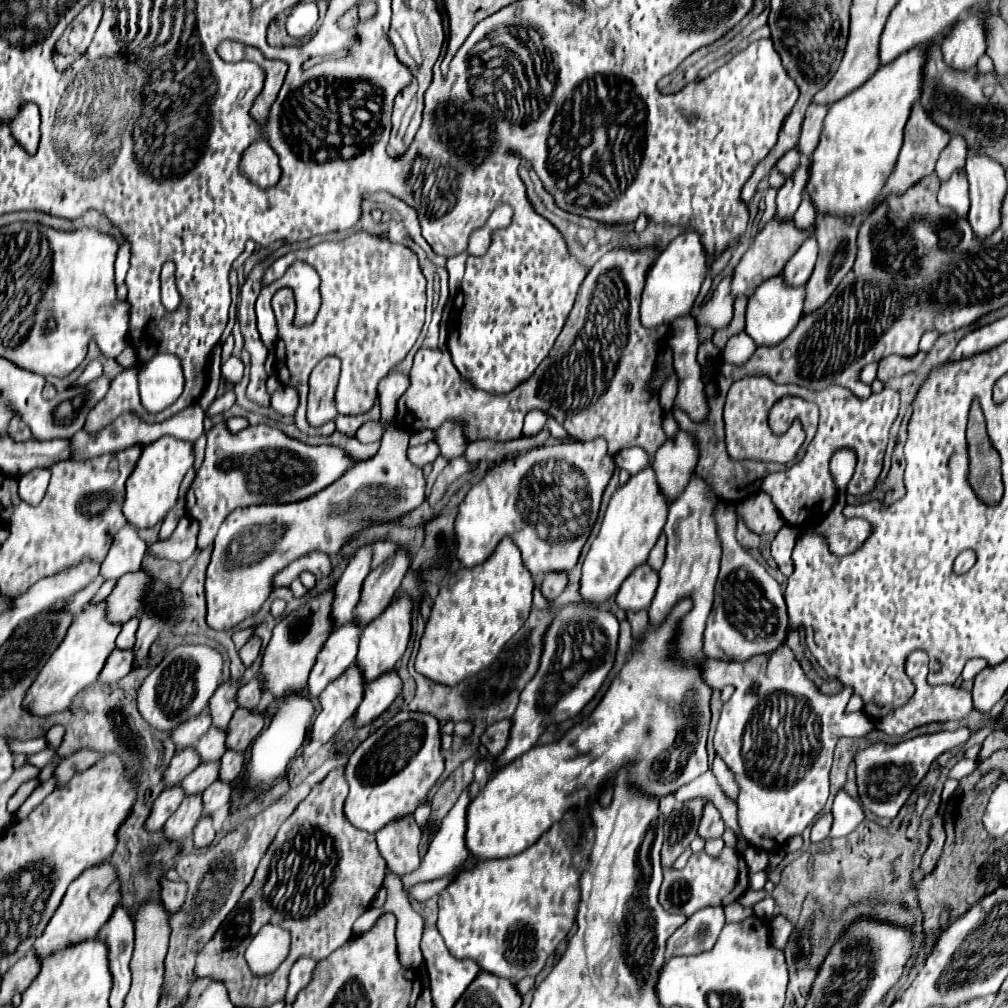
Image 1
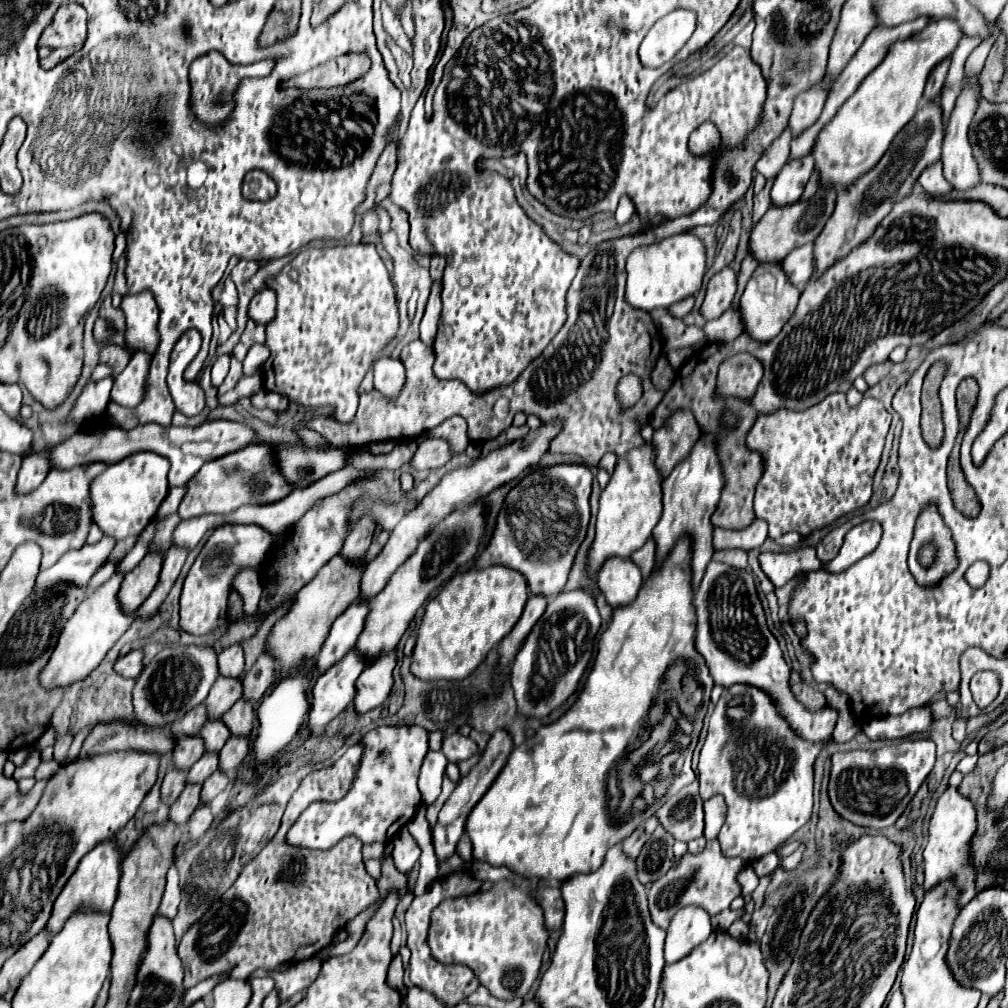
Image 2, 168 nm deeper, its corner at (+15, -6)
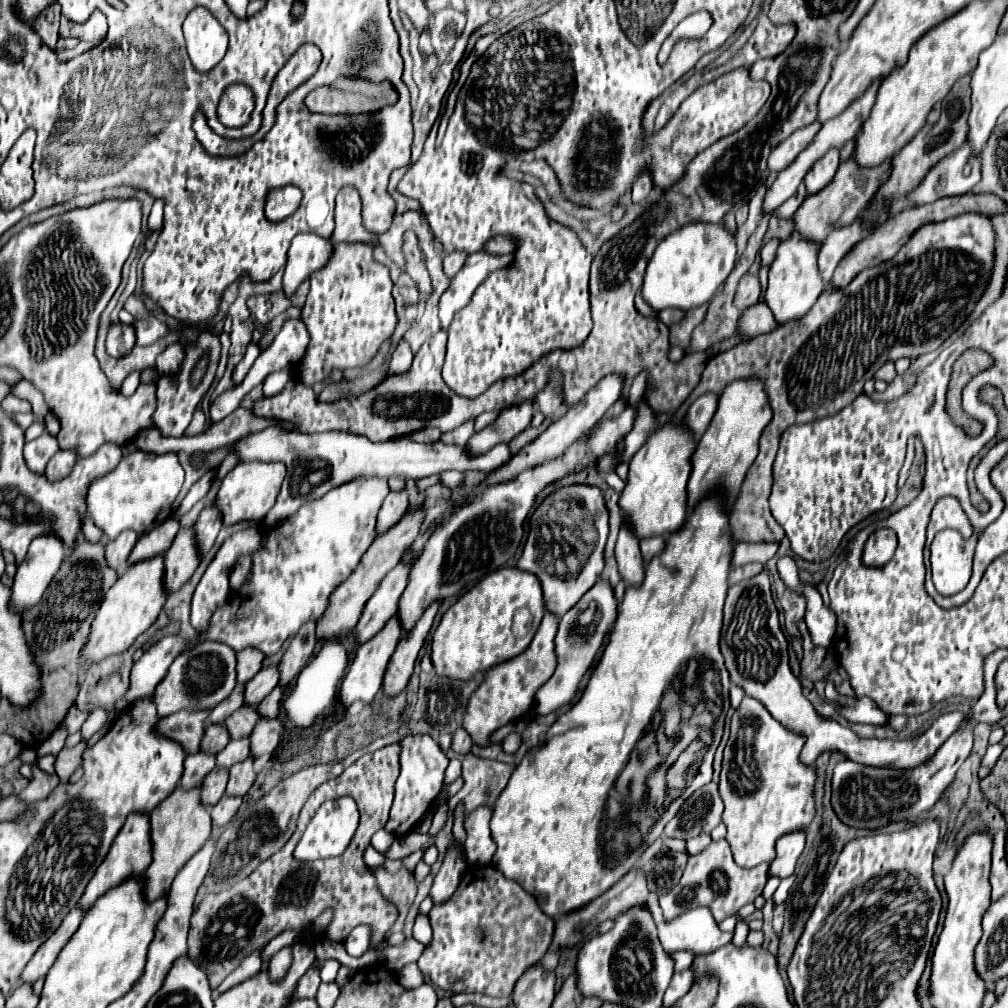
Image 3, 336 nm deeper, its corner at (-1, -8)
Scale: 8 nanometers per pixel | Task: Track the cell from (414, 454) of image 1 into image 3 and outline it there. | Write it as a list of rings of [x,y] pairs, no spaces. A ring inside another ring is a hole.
[[[524,401],[520,405],[504,409],[492,425],[474,433],[474,437],[466,445],[468,451],[476,455],[492,449],[496,443],[512,441],[518,433],[522,433],[530,425],[532,413],[534,413],[534,401]]]

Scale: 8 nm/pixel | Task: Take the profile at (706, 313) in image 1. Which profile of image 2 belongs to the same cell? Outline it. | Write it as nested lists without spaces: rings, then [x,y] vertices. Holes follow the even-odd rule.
[[[730,267],[718,271],[706,287],[706,297],[700,307],[700,313],[706,321],[718,319],[732,303],[736,293],[736,273]]]

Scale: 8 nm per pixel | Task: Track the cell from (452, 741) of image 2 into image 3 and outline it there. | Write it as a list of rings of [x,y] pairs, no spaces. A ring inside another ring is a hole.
[[[460,727],[454,737],[452,737],[452,751],[454,753],[468,753],[472,749],[472,739],[468,737],[468,733]]]

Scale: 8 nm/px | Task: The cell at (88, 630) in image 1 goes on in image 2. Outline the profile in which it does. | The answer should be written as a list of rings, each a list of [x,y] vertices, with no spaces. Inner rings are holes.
[[[114,575],[110,581],[100,585],[88,599],[84,599],[80,607],[76,607],[74,615],[68,619],[68,623],[64,625],[58,637],[58,643],[52,651],[50,661],[46,663],[44,671],[40,671],[40,685],[44,689],[58,689],[58,687],[64,689],[72,683],[78,683],[80,679],[86,679],[86,675],[100,665],[100,661],[112,649],[112,645],[120,639],[120,635],[132,625],[134,617],[124,615],[116,601],[120,581],[122,581],[122,575]]]

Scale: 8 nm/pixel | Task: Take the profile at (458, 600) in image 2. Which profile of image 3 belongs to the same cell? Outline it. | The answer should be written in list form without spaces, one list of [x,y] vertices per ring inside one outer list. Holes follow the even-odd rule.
[[[504,567],[498,571],[492,571],[484,581],[474,585],[470,591],[466,591],[442,617],[438,629],[432,637],[432,663],[440,677],[452,677],[468,681],[478,671],[488,671],[494,665],[500,665],[504,661],[510,661],[518,657],[528,645],[530,645],[541,621],[544,617],[544,601],[542,601],[542,587],[536,575],[516,569],[516,567]],[[521,608],[530,609],[533,623],[531,631],[525,636],[512,633],[512,617]]]

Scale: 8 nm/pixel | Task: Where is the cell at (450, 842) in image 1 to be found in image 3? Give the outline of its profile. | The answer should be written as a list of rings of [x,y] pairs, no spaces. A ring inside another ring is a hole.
[[[328,959],[328,961],[324,961],[324,967],[322,967],[322,971],[320,971],[320,977],[322,977],[322,981],[324,981],[324,983],[330,983],[330,981],[334,981],[334,979],[336,979],[336,973],[338,973],[338,969],[340,969],[340,963],[338,963],[338,961],[334,961],[334,959]]]

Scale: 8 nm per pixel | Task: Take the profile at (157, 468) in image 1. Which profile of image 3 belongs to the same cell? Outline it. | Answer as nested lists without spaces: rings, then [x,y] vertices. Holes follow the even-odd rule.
[[[134,451],[122,457],[122,461],[110,473],[98,477],[88,485],[86,511],[94,525],[102,531],[106,541],[116,539],[122,531],[132,529],[138,535],[154,529],[172,511],[172,503],[184,483],[184,469],[178,463],[176,453],[144,453]]]

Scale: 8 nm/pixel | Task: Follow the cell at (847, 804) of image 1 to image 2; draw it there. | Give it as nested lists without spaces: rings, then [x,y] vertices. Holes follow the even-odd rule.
[[[802,843],[794,853],[781,860],[779,867],[786,872],[793,871],[798,866],[804,851],[806,851],[806,845]]]

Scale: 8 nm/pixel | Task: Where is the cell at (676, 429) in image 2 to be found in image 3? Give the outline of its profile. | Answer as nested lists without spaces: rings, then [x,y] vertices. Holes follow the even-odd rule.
[[[704,393],[700,395],[690,407],[688,407],[688,413],[684,417],[686,425],[694,431],[694,437],[696,441],[704,435],[704,431],[708,429],[714,413],[716,413],[716,407],[718,407],[718,397],[714,393]]]

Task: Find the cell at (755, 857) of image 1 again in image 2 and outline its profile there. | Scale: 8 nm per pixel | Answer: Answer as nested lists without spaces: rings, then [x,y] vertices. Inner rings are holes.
[[[748,863],[748,865],[740,871],[740,875],[738,875],[738,883],[740,883],[740,887],[742,887],[742,895],[748,895],[748,893],[754,891],[754,887],[758,885],[758,875],[754,873],[752,863]]]

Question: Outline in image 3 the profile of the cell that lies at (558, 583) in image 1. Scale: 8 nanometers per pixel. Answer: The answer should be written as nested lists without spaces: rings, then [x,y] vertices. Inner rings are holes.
[[[546,611],[528,649],[522,655],[510,659],[508,663],[496,665],[486,671],[484,681],[478,685],[478,689],[468,699],[468,709],[466,709],[466,715],[462,721],[462,727],[468,731],[468,735],[472,737],[472,741],[476,745],[488,747],[490,735],[496,729],[500,729],[508,723],[516,723],[524,713],[528,713],[532,709],[536,691],[552,677],[552,673],[556,669],[556,653],[554,653],[556,629],[558,629],[558,617]]]

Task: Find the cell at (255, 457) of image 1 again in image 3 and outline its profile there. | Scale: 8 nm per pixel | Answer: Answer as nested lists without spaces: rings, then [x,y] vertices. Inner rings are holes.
[[[240,461],[224,479],[216,497],[216,505],[224,515],[224,525],[234,525],[240,521],[258,521],[262,519],[276,503],[280,485],[284,481],[282,463],[264,463],[264,461]]]

